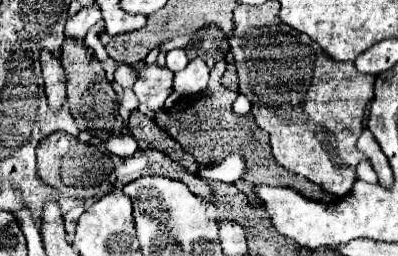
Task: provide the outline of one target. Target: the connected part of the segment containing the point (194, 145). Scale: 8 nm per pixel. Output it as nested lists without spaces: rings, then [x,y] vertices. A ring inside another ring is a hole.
[[[210,79],[210,85],[206,87],[204,93],[180,97],[174,107],[156,111],[154,119],[156,119],[156,125],[160,129],[164,129],[172,139],[176,139],[184,147],[186,153],[194,155],[194,159],[200,165],[216,165],[216,163],[224,161],[226,155],[240,153],[246,159],[246,175],[244,175],[244,179],[248,183],[252,183],[252,185],[266,183],[266,185],[292,187],[292,189],[300,191],[308,199],[316,199],[316,201],[328,203],[330,201],[330,193],[326,193],[318,185],[314,187],[314,183],[308,181],[306,177],[290,173],[290,171],[286,171],[282,165],[278,165],[274,161],[268,133],[258,129],[256,121],[250,115],[242,117],[242,115],[236,115],[232,111],[232,103],[234,103],[236,97],[238,97],[238,93],[226,89],[222,83],[218,83],[218,79]]]

